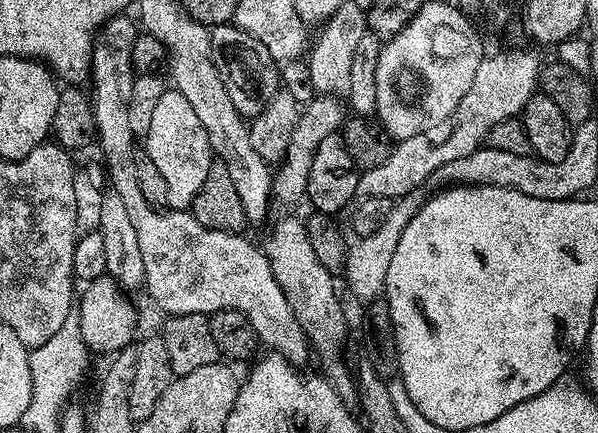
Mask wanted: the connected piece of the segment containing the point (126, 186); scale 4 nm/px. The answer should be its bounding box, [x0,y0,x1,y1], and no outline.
[91,16,311,364]

